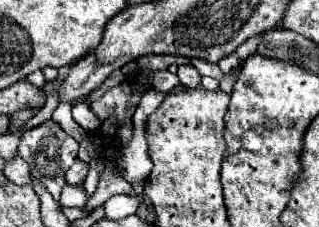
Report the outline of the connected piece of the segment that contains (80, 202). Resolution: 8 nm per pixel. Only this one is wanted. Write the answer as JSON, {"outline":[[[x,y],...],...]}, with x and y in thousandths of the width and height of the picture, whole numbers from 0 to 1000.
{"outline":[[[204,815],[185,894],[191,894],[197,912],[248,912],[248,921],[260,921],[266,894],[273,894],[273,859],[266,859],[266,841],[260,841],[254,824],[241,824],[241,815]]]}

